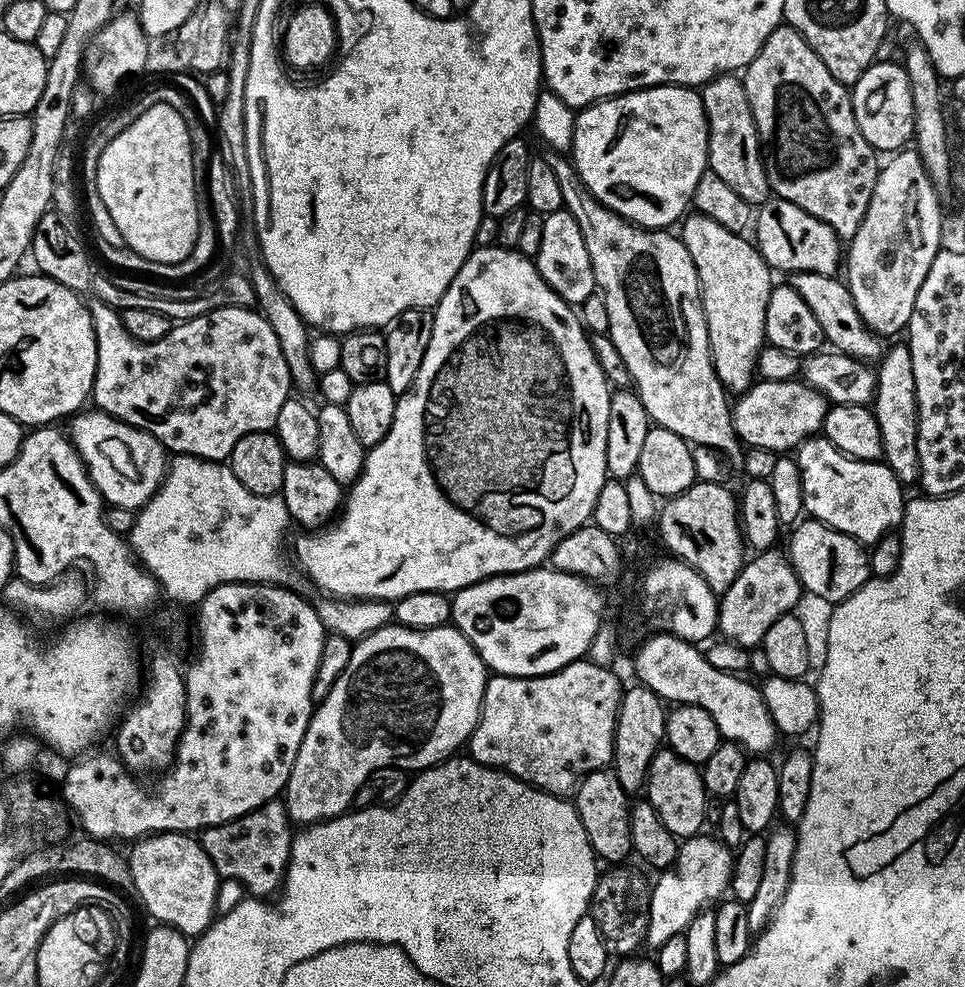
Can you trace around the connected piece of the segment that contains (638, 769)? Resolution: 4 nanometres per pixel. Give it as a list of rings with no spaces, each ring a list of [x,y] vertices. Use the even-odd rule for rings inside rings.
[[[643,686],[625,687],[620,697],[620,709],[616,715],[614,730],[614,750],[612,751],[611,769],[616,773],[618,782],[622,782],[625,792],[635,794],[648,782],[648,767],[654,754],[665,743],[664,731],[668,721],[665,701],[655,696]]]

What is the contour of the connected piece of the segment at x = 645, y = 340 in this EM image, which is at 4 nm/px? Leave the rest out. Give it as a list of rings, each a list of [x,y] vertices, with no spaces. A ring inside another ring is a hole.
[[[549,151],[546,159],[550,170],[558,174],[563,211],[571,214],[574,222],[578,222],[578,230],[582,230],[582,242],[586,242],[586,254],[590,254],[596,287],[603,295],[606,315],[610,318],[606,335],[614,342],[618,354],[622,354],[622,362],[626,362],[626,370],[630,370],[634,391],[649,421],[666,430],[674,430],[674,434],[687,440],[689,445],[714,446],[732,463],[733,469],[743,469],[745,449],[736,435],[736,427],[732,425],[729,393],[712,365],[704,302],[700,298],[700,279],[684,241],[668,230],[639,228],[602,206],[602,202],[590,194],[567,155]]]

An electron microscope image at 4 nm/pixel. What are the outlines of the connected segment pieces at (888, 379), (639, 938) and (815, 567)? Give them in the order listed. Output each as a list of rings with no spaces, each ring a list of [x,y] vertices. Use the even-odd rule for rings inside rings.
[[[900,342],[883,353],[876,368],[876,394],[870,405],[882,430],[883,463],[900,479],[901,485],[915,485],[920,478],[918,466],[918,426],[914,394],[914,362],[910,362],[907,343]]]
[[[608,866],[597,875],[590,915],[598,925],[598,934],[602,934],[602,942],[606,942],[609,957],[628,958],[648,939],[648,919],[650,918],[650,898],[652,890],[641,869],[624,868],[628,866]]]
[[[811,518],[801,519],[791,532],[792,537],[786,547],[787,560],[796,571],[803,591],[818,594],[835,606],[850,598],[850,594],[857,592],[870,579],[869,549],[850,534],[834,530],[829,524]]]

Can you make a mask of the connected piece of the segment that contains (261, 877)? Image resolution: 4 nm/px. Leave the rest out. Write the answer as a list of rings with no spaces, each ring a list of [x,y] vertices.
[[[277,798],[234,818],[230,822],[222,822],[218,826],[210,826],[199,833],[198,839],[202,850],[214,862],[214,870],[225,880],[236,880],[243,884],[253,895],[261,895],[265,886],[277,881],[280,875],[283,875],[288,865],[288,854],[292,849],[292,838],[294,835],[294,825],[288,819],[288,807],[284,805],[283,799]]]

